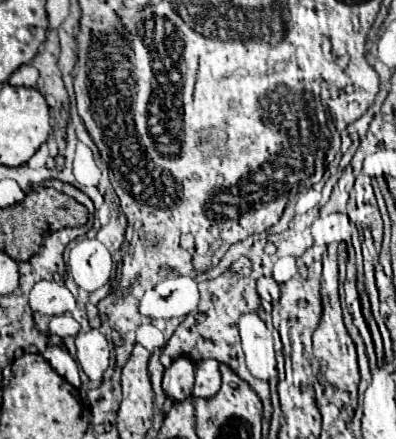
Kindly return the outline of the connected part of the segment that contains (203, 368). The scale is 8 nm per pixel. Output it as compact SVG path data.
M214 359L202 361L196 367L196 383L194 383L194 397L212 399L220 391L220 371Z

